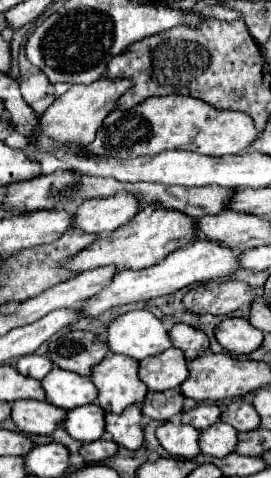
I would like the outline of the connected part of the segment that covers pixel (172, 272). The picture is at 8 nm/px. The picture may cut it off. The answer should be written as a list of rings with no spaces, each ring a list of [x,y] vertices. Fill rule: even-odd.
[[[197,239],[197,241],[189,243],[185,249],[173,251],[169,257],[165,257],[161,263],[157,263],[157,265],[153,265],[149,269],[115,273],[113,283],[109,287],[105,287],[99,295],[87,299],[85,307],[89,307],[89,317],[97,317],[103,311],[107,311],[109,307],[125,305],[125,303],[131,303],[131,301],[147,301],[147,299],[153,299],[153,297],[171,295],[171,293],[175,293],[175,291],[179,291],[179,289],[183,289],[187,285],[215,281],[219,277],[233,275],[239,269],[241,269],[239,251],[235,251],[235,249],[227,247],[227,245],[221,245],[219,241]]]

